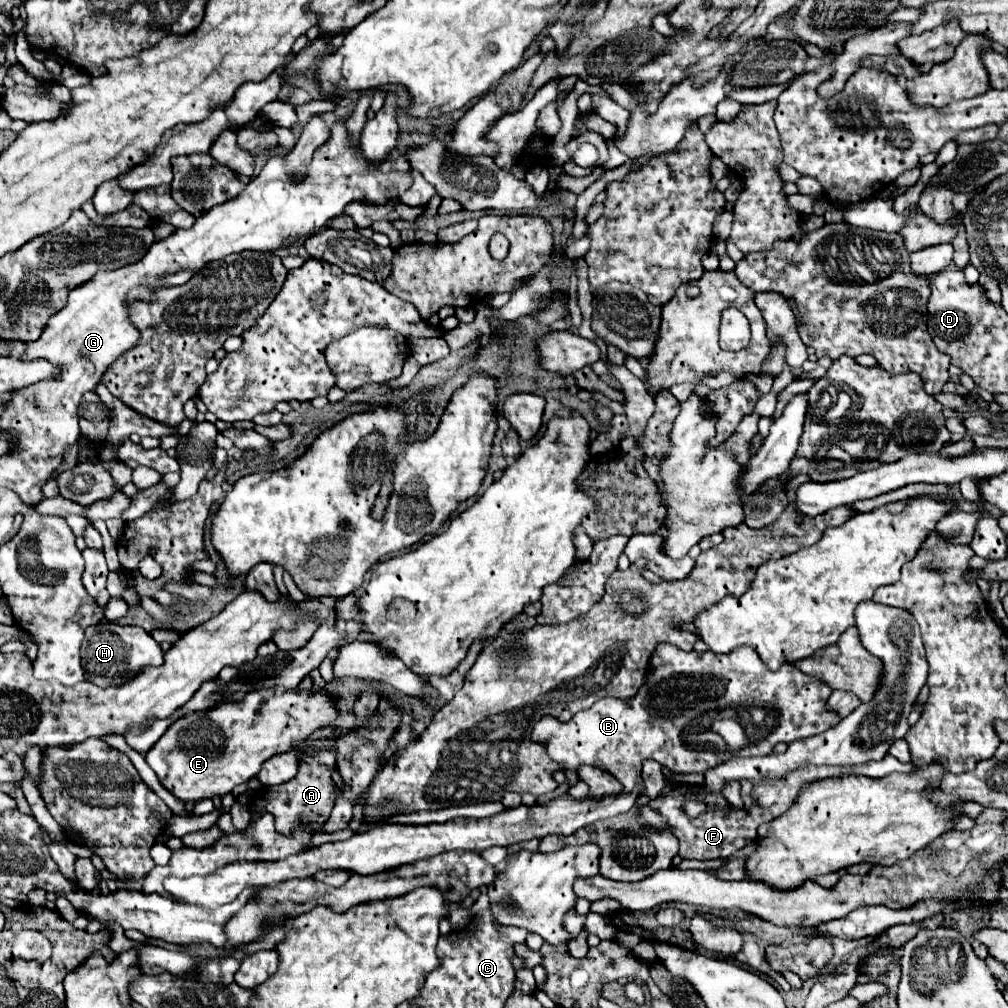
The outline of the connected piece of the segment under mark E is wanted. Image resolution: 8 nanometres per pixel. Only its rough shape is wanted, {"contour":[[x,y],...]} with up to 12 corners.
{"contour":[[253,690],[145,754],[173,796],[249,782],[337,716],[327,690]]}

